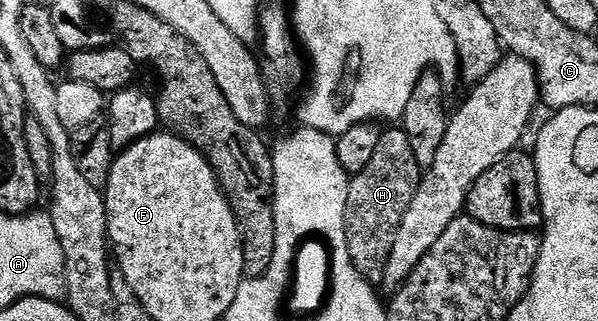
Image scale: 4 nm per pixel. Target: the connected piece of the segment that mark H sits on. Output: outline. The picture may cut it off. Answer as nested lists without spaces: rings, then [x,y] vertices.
[[[389,126],[382,131],[371,162],[350,179],[345,203],[345,237],[351,262],[365,280],[384,281],[395,234],[403,222],[403,214],[407,214],[407,206],[411,206],[411,198],[415,198],[415,190],[421,185],[422,175],[423,169],[415,162],[407,134],[400,126]]]

